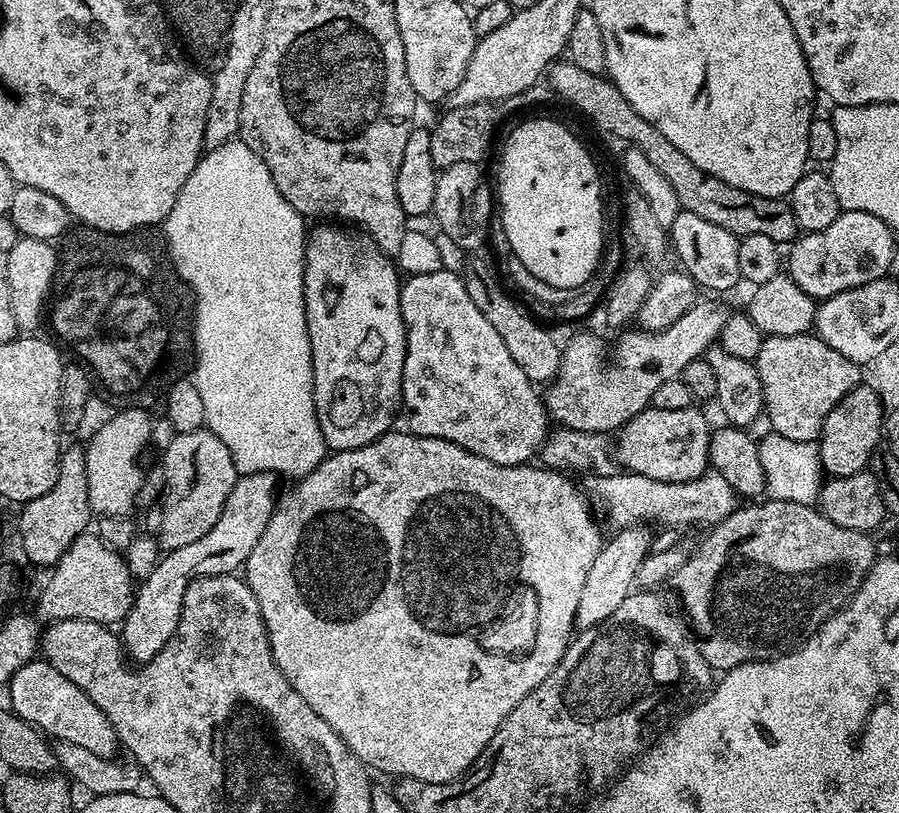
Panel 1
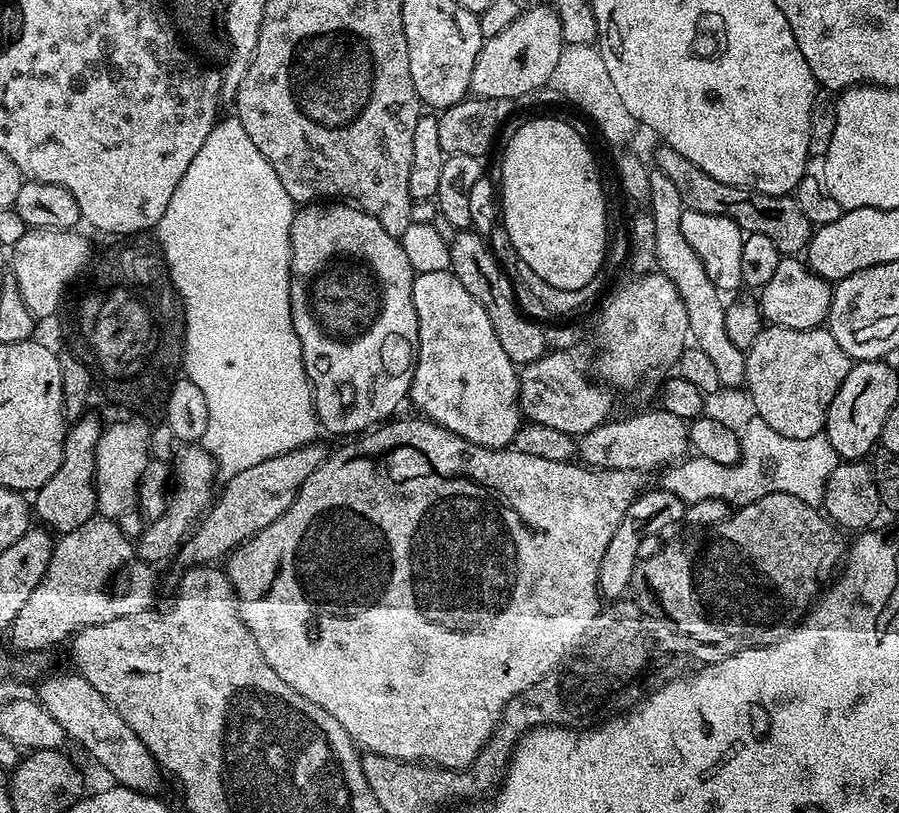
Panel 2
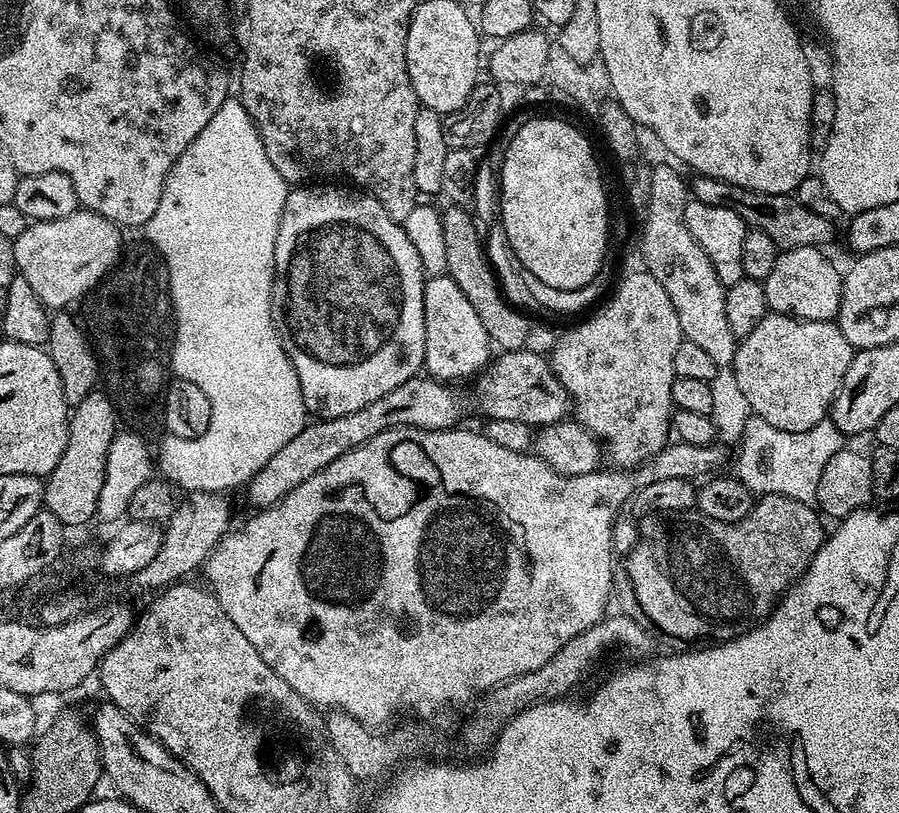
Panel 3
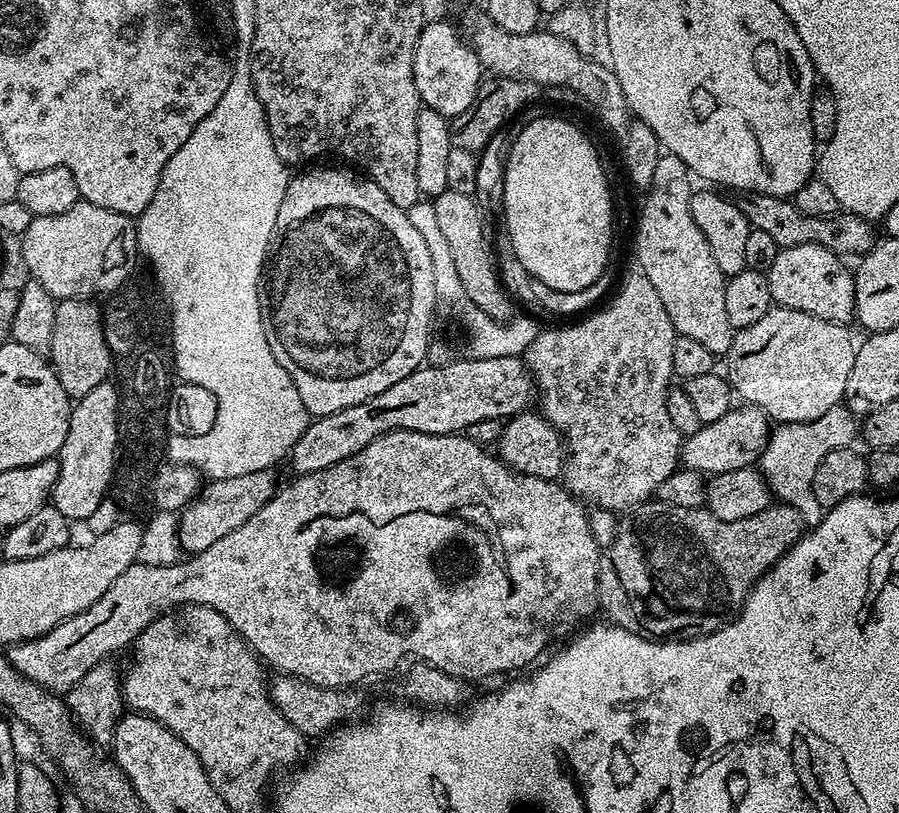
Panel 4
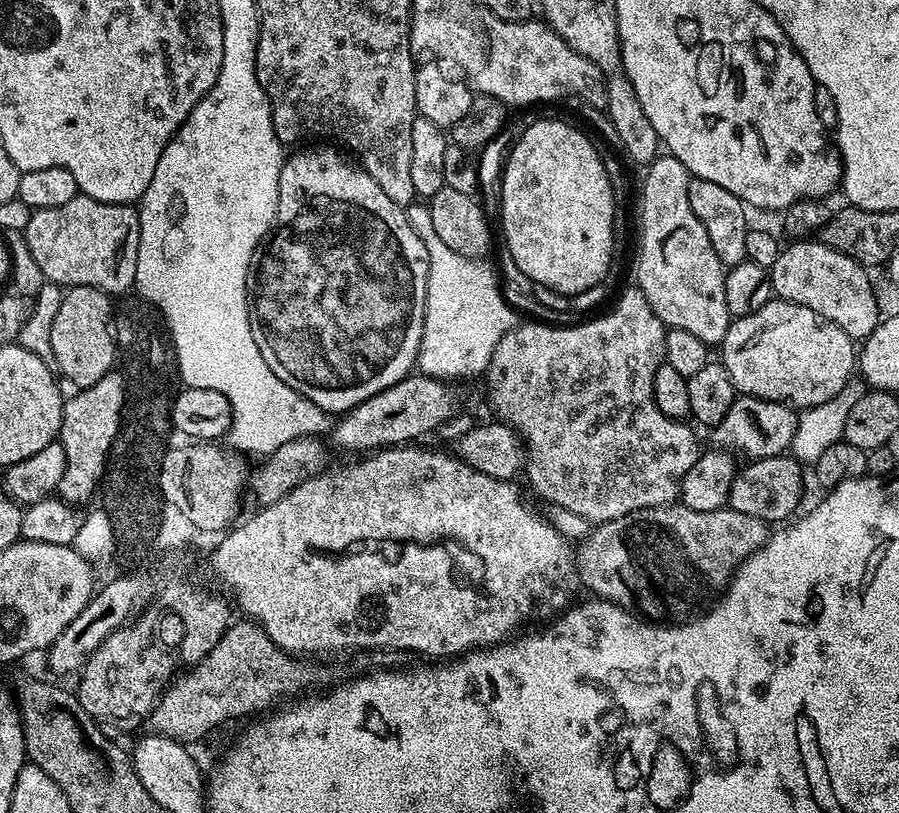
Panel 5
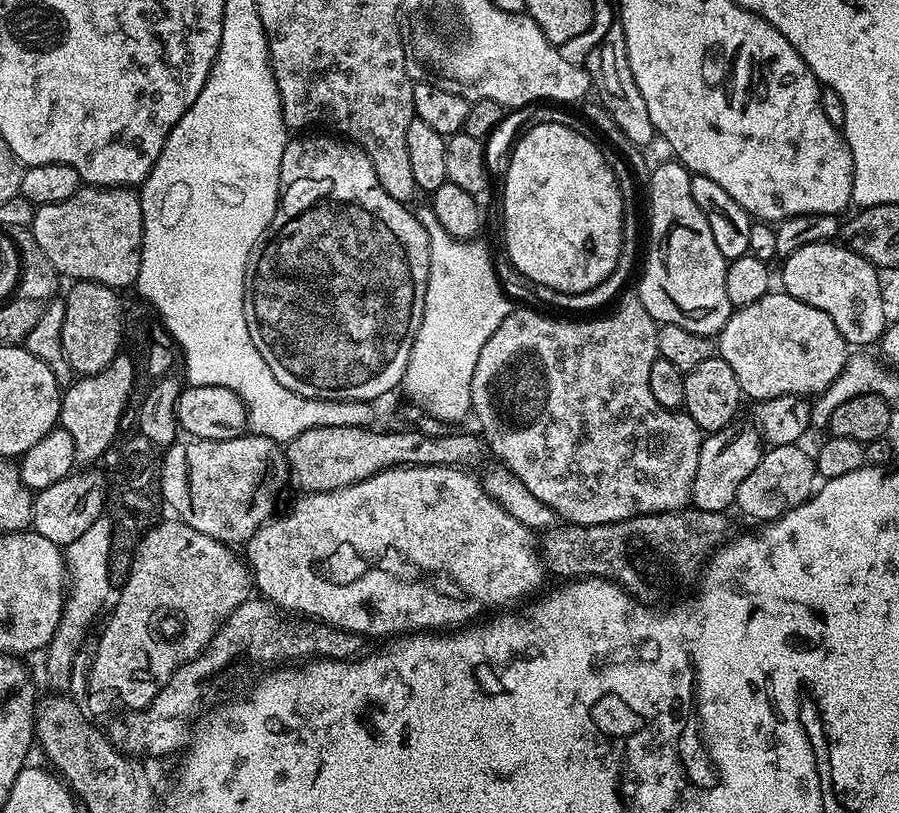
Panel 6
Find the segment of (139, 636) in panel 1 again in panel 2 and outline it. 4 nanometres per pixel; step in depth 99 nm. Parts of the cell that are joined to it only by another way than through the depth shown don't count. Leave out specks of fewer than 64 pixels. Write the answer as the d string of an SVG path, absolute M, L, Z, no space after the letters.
M320 442L304 444L300 448L290 450L286 454L278 454L274 458L266 458L238 474L227 477L223 481L224 489L219 489L214 503L209 507L206 515L195 525L191 536L179 547L178 557L184 566L208 566L213 562L220 562L224 555L227 557L233 550L241 547L245 540L257 536L270 522L274 522L294 502L294 498L300 492L300 488L322 466L326 458L326 451Z

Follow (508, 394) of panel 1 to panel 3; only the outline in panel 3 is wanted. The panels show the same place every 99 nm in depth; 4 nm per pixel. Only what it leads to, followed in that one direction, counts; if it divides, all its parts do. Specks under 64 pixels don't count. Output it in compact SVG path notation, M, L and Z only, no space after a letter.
M445 274L425 279L424 321L426 346L423 371L429 377L441 382L453 382L452 380L464 380L467 376L475 377L487 369L494 348L486 334L486 326L482 326L474 306L470 306L466 294L458 290L451 276Z

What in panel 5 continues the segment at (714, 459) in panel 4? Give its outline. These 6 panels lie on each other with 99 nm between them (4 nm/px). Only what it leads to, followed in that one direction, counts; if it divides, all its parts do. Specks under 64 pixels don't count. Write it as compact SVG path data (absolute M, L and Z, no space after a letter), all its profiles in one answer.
M740 394L730 410L726 410L726 418L711 429L712 440L716 443L713 445L720 450L729 448L733 453L741 452L749 461L785 455L794 438L797 417L797 409L779 400L760 400Z

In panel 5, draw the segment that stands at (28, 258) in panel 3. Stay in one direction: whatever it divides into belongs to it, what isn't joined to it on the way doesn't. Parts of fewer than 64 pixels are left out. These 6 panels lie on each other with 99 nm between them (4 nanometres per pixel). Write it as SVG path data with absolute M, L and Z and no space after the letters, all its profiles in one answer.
M78 194L62 206L35 209L23 234L45 281L61 286L67 281L74 285L99 284L103 292L108 288L117 288L123 292L125 284L132 278L131 266L135 264L135 243L139 232L137 217L138 212L133 205L111 204Z

